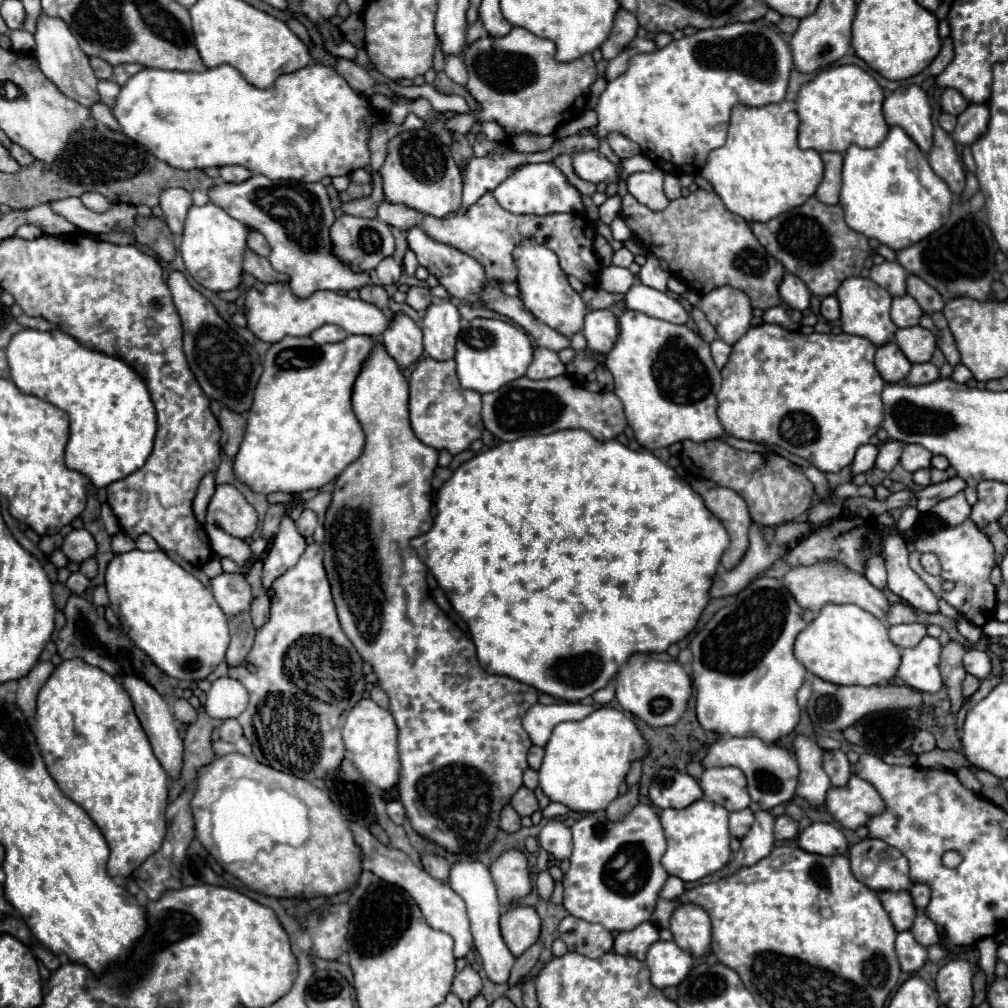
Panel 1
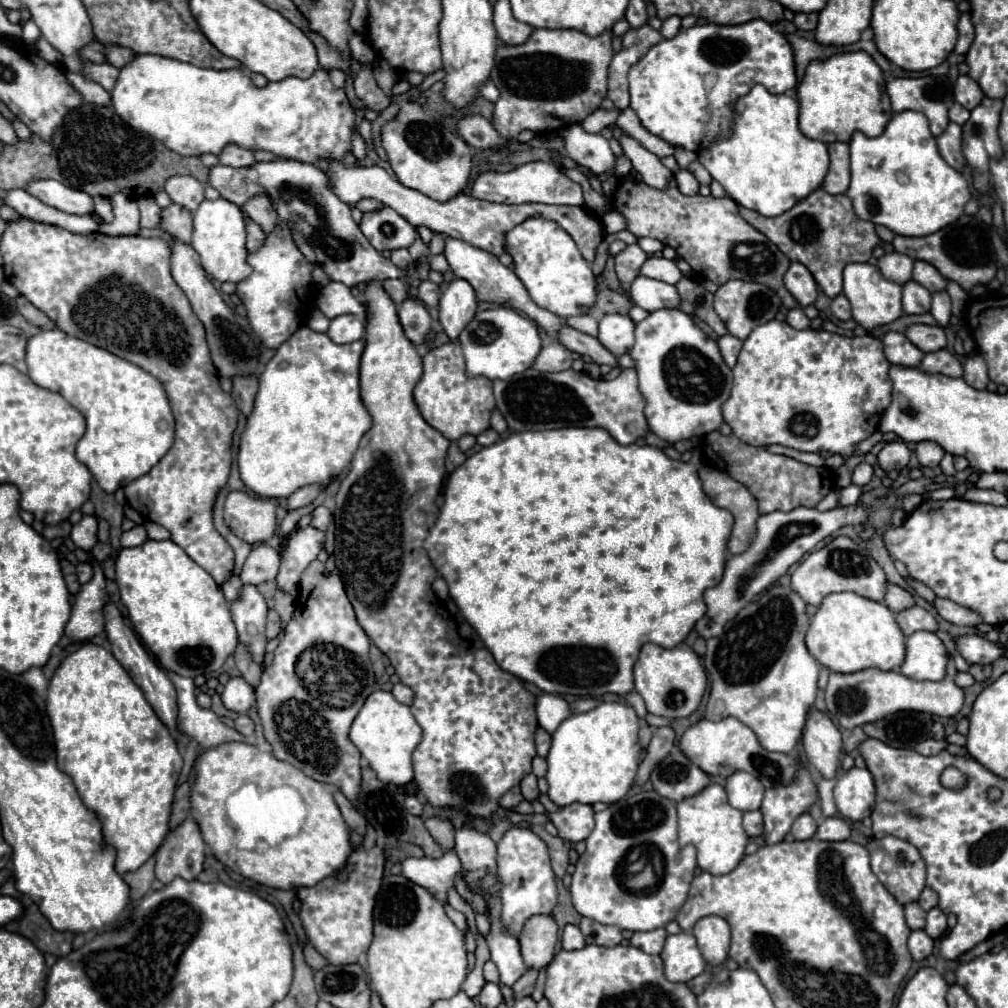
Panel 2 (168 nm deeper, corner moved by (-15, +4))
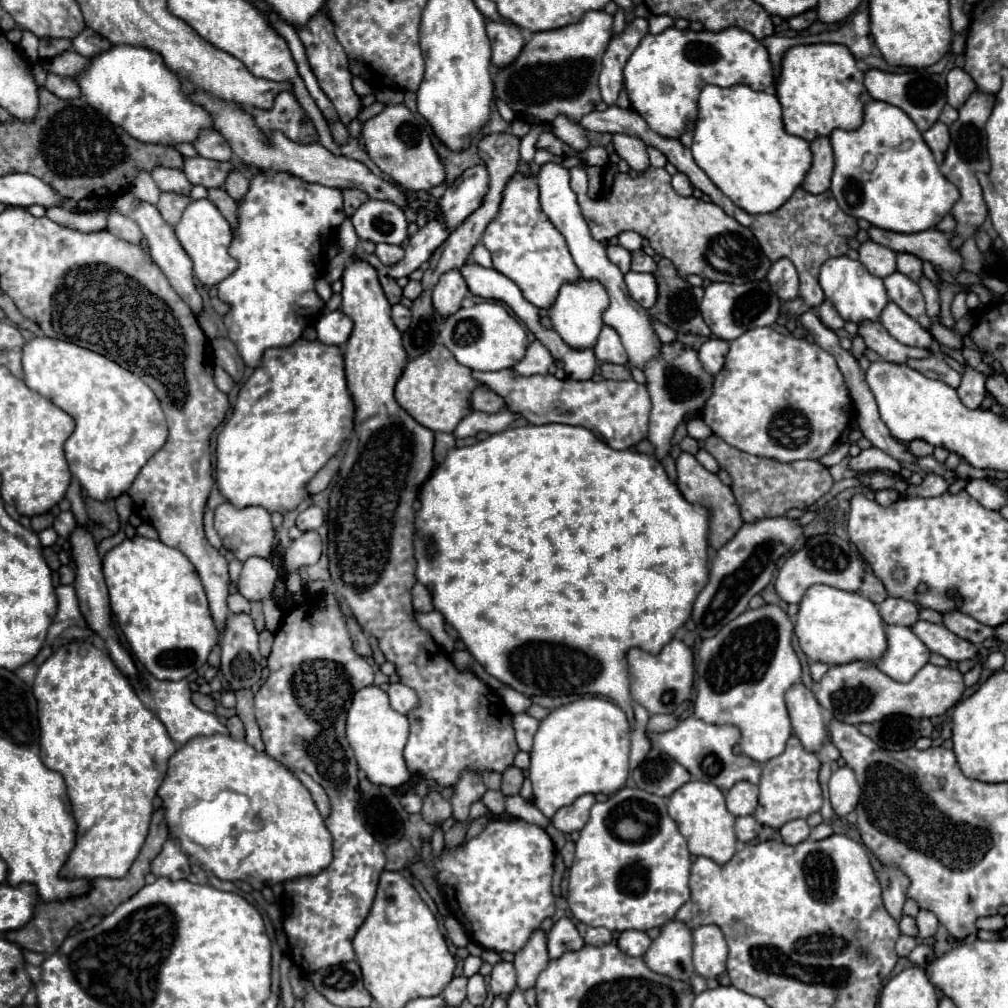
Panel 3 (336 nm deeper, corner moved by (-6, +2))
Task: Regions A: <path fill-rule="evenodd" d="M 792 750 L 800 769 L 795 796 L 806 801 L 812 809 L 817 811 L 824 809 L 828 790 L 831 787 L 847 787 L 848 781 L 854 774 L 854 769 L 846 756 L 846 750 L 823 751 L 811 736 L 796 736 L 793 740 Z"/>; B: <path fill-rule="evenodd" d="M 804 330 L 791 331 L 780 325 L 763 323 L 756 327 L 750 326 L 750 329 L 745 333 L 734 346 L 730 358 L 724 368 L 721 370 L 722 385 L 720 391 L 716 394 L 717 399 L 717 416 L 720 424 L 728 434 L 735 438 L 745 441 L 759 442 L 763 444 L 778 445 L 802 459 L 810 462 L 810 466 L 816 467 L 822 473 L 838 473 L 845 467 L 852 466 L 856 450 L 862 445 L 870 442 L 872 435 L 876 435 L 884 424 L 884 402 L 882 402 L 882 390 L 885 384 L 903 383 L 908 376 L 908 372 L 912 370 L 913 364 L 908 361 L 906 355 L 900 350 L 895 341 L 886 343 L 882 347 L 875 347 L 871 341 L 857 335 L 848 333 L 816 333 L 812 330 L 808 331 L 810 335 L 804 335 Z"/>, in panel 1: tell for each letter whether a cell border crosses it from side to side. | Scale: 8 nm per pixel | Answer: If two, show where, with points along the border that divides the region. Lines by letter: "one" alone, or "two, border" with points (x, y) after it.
A: two, border (823, 751), (822, 768), (831, 786)
B: two, border (877, 348), (873, 364), (885, 383)

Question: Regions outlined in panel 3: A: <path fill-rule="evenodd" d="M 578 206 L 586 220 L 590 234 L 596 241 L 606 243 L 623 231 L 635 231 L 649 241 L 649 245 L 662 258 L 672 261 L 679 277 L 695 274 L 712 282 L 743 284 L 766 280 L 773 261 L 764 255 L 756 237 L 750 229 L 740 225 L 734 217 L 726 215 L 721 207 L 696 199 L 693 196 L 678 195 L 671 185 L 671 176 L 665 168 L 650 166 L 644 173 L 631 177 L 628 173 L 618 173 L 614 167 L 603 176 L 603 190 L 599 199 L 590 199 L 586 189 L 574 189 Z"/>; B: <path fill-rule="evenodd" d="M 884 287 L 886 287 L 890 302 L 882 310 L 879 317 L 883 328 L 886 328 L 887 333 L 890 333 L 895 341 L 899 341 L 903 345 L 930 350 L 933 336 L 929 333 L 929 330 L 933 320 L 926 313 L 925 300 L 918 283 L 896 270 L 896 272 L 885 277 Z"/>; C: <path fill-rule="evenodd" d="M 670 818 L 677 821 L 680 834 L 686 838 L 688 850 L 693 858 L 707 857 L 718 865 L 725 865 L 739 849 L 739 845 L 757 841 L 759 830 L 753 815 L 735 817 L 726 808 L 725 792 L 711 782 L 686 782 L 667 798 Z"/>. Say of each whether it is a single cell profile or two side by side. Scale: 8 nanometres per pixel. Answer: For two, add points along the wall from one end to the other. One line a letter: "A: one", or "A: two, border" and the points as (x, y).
A: one
B: two, border (890, 302), (893, 301), (928, 330)
C: two, border (735, 817), (734, 832), (740, 844)

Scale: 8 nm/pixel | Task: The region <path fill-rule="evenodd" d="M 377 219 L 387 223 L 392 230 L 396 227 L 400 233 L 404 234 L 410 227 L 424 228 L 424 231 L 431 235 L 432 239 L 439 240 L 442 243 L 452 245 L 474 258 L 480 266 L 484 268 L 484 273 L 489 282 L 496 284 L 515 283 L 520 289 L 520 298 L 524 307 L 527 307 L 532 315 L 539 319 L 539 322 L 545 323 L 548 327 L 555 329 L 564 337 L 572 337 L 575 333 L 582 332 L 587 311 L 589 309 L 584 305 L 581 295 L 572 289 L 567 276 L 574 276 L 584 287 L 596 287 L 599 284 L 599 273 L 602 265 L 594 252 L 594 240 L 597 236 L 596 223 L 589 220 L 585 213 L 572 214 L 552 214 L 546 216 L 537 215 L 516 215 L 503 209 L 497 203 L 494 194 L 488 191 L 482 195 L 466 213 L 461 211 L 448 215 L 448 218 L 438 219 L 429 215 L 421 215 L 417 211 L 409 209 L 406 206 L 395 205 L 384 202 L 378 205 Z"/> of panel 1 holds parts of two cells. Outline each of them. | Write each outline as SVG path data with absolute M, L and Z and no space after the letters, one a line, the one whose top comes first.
M491 191L482 195L466 213L458 211L444 219L421 215L409 207L388 203L386 200L378 205L377 213L377 219L387 223L392 230L398 227L400 233L404 234L410 227L424 228L432 239L452 245L462 253L466 253L484 268L489 282L517 284L516 248L524 241L531 240L552 250L564 274L576 277L586 287L585 289L599 284L599 273L603 268L594 252L594 240L597 236L596 223L589 220L585 213L516 215L503 209Z
M528 240L516 248L515 257L518 267L519 299L523 301L524 307L527 307L539 322L545 323L564 337L570 338L575 333L582 332L589 309L584 305L581 295L570 286L556 254L545 245Z

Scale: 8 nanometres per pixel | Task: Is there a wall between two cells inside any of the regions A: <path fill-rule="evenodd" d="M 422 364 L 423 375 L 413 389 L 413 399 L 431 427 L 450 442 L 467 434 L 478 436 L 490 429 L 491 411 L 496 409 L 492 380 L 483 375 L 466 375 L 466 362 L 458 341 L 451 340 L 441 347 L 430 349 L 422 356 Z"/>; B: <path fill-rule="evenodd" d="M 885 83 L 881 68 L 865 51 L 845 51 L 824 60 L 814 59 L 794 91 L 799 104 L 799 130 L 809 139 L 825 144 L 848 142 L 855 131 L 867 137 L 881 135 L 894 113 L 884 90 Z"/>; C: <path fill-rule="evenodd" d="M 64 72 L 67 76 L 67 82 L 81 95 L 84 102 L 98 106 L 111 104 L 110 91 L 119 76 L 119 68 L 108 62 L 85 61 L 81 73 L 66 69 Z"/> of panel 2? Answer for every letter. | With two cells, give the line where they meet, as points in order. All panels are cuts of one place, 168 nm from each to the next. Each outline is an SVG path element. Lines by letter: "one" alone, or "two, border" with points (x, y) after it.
A: one
B: one
C: two, border (80, 73), (85, 77), (95, 80), (109, 92)

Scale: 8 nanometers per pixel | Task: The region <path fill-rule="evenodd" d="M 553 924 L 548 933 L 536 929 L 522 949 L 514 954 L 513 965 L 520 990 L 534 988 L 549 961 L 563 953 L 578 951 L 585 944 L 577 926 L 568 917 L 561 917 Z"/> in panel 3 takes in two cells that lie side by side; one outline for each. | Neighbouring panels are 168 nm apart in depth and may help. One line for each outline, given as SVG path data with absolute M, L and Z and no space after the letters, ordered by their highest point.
M561 917L558 921L553 923L554 926L547 933L547 948L550 960L561 957L563 953L574 952L582 949L584 940L577 931L577 926L568 917Z
M538 928L530 934L522 949L514 954L517 988L534 988L540 972L546 969L549 961L551 960L547 948L547 933Z

